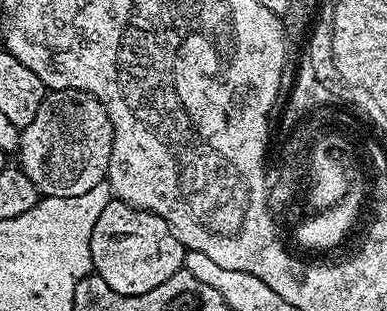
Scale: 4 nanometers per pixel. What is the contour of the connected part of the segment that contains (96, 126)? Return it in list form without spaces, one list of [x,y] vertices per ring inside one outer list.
[[[52,90],[40,104],[32,124],[21,127],[17,165],[47,198],[81,196],[106,181],[114,129],[104,104],[83,90]]]

